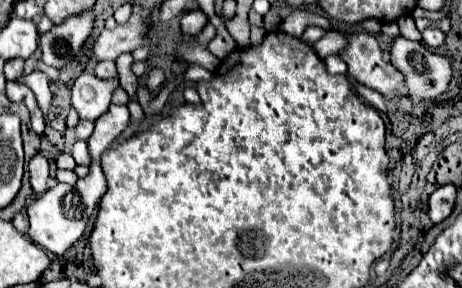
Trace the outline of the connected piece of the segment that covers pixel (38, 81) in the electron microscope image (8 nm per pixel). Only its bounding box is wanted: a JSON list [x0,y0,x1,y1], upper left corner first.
[20,70,50,114]

